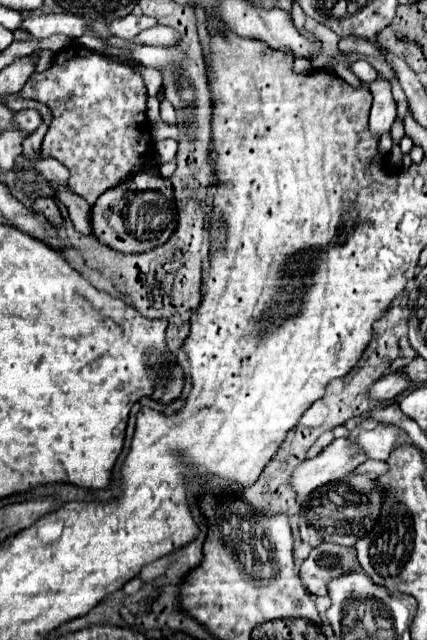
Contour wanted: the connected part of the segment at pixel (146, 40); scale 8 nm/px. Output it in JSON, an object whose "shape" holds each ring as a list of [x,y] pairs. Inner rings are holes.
{"shape":[[[153,26],[145,32],[141,32],[139,36],[135,36],[135,40],[131,40],[133,46],[169,46],[175,44],[179,40],[179,36],[173,32],[173,28],[163,28],[163,26]]]}

